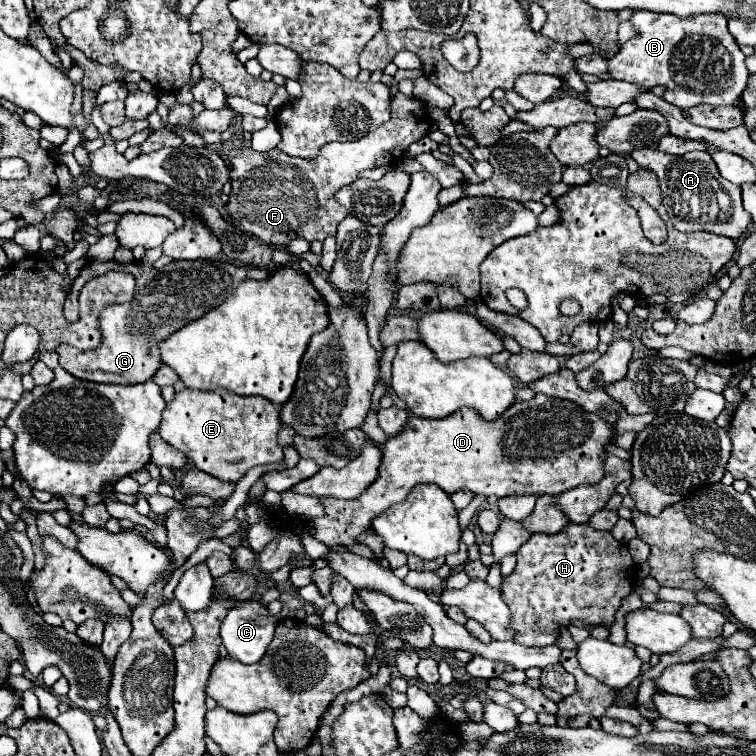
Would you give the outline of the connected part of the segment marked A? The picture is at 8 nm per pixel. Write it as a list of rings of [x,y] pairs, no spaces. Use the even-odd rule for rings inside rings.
[[[638,148],[630,156],[640,164],[658,174],[664,206],[676,230],[694,232],[706,230],[732,240],[740,238],[752,224],[750,214],[742,208],[740,188],[720,176],[712,156],[708,152],[688,152],[684,156],[670,156],[652,148]]]

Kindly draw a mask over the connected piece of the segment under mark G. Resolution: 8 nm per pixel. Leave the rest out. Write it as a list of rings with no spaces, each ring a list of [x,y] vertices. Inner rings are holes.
[[[94,260],[82,268],[80,276],[72,284],[72,292],[64,304],[64,316],[68,322],[78,320],[78,292],[90,280],[108,270],[124,270],[136,278],[134,298],[126,304],[110,304],[100,312],[100,332],[102,344],[90,352],[78,352],[70,344],[60,344],[56,348],[60,356],[60,366],[80,380],[104,382],[104,384],[140,384],[154,376],[160,368],[158,364],[158,342],[182,328],[184,324],[200,318],[210,308],[220,306],[244,280],[266,280],[268,272],[264,268],[242,268],[220,260],[196,260],[196,262],[170,262],[162,270],[146,266],[142,262],[120,264],[120,262],[100,262]]]

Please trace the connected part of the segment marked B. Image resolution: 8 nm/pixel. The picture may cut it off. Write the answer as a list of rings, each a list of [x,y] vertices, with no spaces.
[[[636,10],[632,16],[632,26],[636,36],[630,38],[616,56],[608,60],[608,74],[614,80],[626,80],[632,84],[640,84],[644,88],[654,88],[656,84],[666,86],[664,100],[674,104],[682,110],[688,110],[698,104],[712,104],[712,106],[730,106],[734,100],[742,96],[746,90],[750,72],[746,68],[746,56],[738,48],[736,40],[728,32],[728,22],[720,14],[703,14],[686,19],[672,16],[672,14],[654,14],[648,10]]]

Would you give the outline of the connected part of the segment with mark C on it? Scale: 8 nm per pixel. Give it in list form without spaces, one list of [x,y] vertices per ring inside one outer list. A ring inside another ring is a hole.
[[[246,600],[246,602],[236,602],[236,606],[226,614],[224,622],[222,622],[222,630],[220,630],[220,636],[222,636],[222,644],[228,652],[230,658],[234,660],[240,660],[242,664],[254,664],[258,662],[270,640],[274,638],[274,628],[278,624],[278,618],[272,616],[268,612],[266,606],[262,606],[258,600]]]

